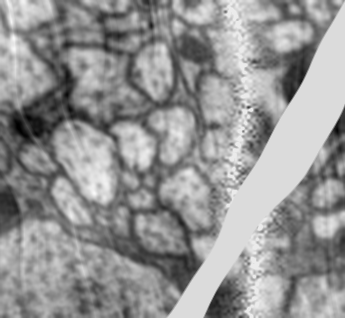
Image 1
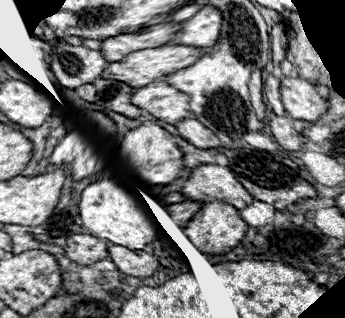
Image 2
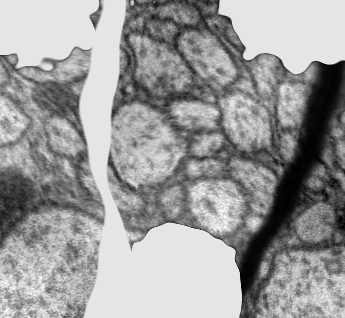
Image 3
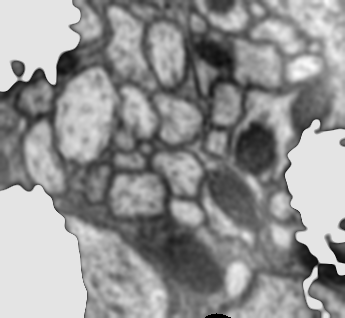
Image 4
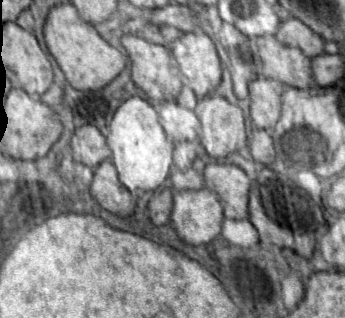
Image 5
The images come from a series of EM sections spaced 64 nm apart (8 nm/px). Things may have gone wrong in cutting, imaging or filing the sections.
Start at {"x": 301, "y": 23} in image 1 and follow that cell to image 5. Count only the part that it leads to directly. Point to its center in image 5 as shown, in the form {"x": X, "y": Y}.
{"x": 327, "y": 69}

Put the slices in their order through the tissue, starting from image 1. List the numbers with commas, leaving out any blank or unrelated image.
1, 4, 2, 5, 3

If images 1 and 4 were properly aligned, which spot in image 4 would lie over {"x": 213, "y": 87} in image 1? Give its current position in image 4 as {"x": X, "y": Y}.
{"x": 227, "y": 95}

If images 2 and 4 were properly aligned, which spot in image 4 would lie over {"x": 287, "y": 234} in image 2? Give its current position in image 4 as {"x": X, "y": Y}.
{"x": 194, "y": 253}

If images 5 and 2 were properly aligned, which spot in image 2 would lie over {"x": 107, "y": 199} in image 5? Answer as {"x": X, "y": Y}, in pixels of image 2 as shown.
{"x": 138, "y": 268}

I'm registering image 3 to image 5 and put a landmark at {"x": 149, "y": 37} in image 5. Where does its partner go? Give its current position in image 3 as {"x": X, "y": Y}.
{"x": 154, "y": 34}

